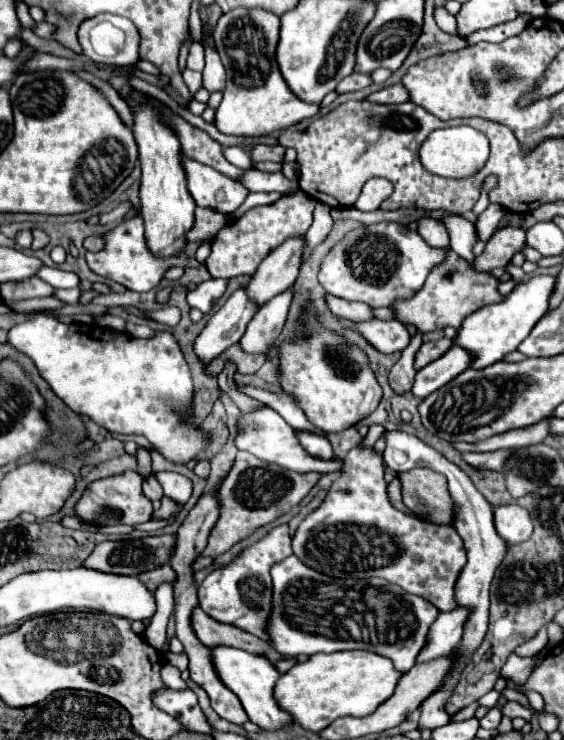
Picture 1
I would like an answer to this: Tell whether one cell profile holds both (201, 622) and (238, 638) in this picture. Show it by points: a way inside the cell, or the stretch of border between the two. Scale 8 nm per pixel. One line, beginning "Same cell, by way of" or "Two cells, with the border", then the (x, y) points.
Same cell, by way of (219, 630)

